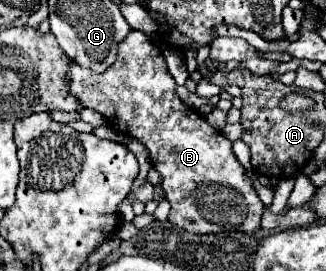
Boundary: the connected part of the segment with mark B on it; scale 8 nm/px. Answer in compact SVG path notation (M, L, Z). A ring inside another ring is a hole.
M130 31L128 37L120 43L116 63L110 65L104 73L92 73L74 61L68 63L68 91L78 97L82 107L90 107L104 115L118 131L128 133L130 137L144 143L150 151L154 169L160 173L164 197L172 205L168 221L176 223L180 229L190 233L220 233L220 231L244 231L256 233L260 229L260 217L264 205L256 195L250 179L244 173L244 167L232 153L232 143L216 129L212 129L206 119L192 107L184 105L176 95L176 83L166 69L162 53L152 45L152 41L142 31Z

